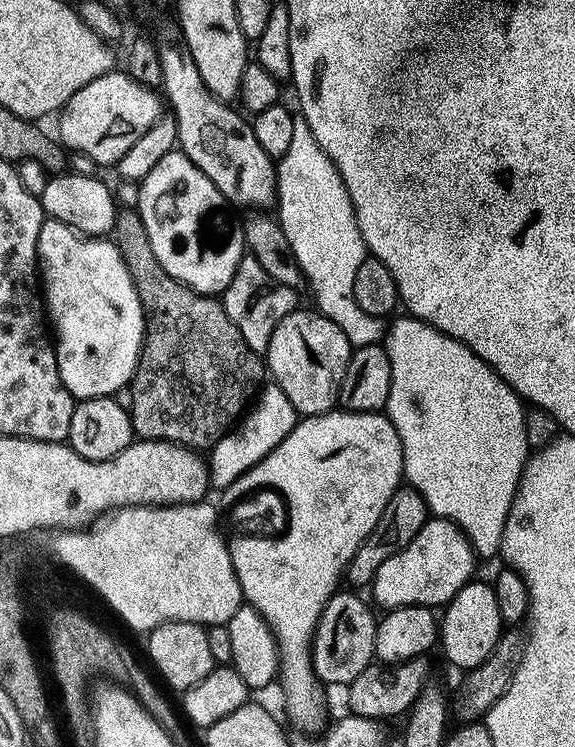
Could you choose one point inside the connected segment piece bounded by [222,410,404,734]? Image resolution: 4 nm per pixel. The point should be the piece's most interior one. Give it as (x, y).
(340, 468)

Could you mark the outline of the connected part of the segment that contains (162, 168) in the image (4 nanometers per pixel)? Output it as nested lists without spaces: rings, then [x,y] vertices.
[[[179,150],[168,152],[142,182],[138,211],[158,262],[162,262],[166,274],[206,296],[223,294],[226,286],[230,286],[230,278],[234,278],[234,270],[238,270],[238,262],[246,255],[244,233],[238,230],[237,221],[236,224],[232,221],[231,210],[218,186],[214,186],[214,182],[210,182],[210,178],[206,178],[206,174]]]

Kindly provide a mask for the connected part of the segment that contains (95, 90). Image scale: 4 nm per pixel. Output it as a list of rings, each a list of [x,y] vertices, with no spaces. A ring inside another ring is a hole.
[[[113,70],[102,74],[94,78],[94,82],[86,82],[86,86],[82,86],[82,90],[78,90],[78,94],[74,94],[60,109],[58,139],[73,153],[81,152],[96,164],[114,166],[162,114],[161,97],[156,95],[147,84],[139,84],[127,71]]]

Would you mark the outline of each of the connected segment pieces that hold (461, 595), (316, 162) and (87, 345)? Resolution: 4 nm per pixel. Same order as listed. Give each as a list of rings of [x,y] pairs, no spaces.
[[[470,582],[454,594],[442,612],[439,621],[439,647],[444,647],[444,656],[456,668],[471,670],[479,666],[494,650],[502,635],[502,621],[498,614],[498,598],[494,598],[492,584],[476,584]]]
[[[302,118],[294,122],[294,135],[290,142],[290,150],[279,157],[276,164],[276,204],[280,208],[278,223],[290,242],[290,250],[298,262],[300,272],[304,275],[307,291],[312,291],[316,299],[315,311],[321,312],[346,338],[352,343],[353,349],[371,344],[379,344],[385,339],[386,324],[383,319],[374,314],[366,314],[358,302],[354,302],[354,273],[362,266],[366,249],[360,227],[354,214],[354,206],[350,202],[350,194],[330,158],[318,146],[310,126]]]
[[[45,218],[42,222],[42,230],[38,230],[38,246],[36,247],[38,257],[38,272],[42,277],[42,299],[46,305],[47,315],[50,317],[51,327],[54,329],[54,343],[56,346],[56,361],[62,382],[66,390],[77,401],[98,398],[99,396],[115,397],[119,388],[127,389],[134,373],[136,364],[140,361],[140,347],[144,344],[144,307],[140,305],[140,299],[136,293],[136,284],[130,278],[130,270],[118,250],[118,246],[108,238],[93,238],[91,236],[81,236],[70,226],[62,222]]]

